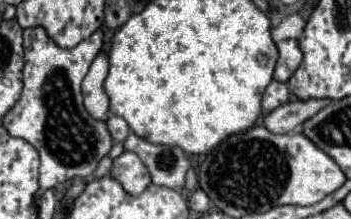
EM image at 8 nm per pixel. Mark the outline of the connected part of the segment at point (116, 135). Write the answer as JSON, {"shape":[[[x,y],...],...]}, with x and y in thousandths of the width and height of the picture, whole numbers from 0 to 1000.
{"shape":[[[316,525],[305,543],[305,580],[311,580],[311,607],[328,644],[356,644],[368,616],[368,571],[356,562],[356,543],[345,543],[333,525]]]}

